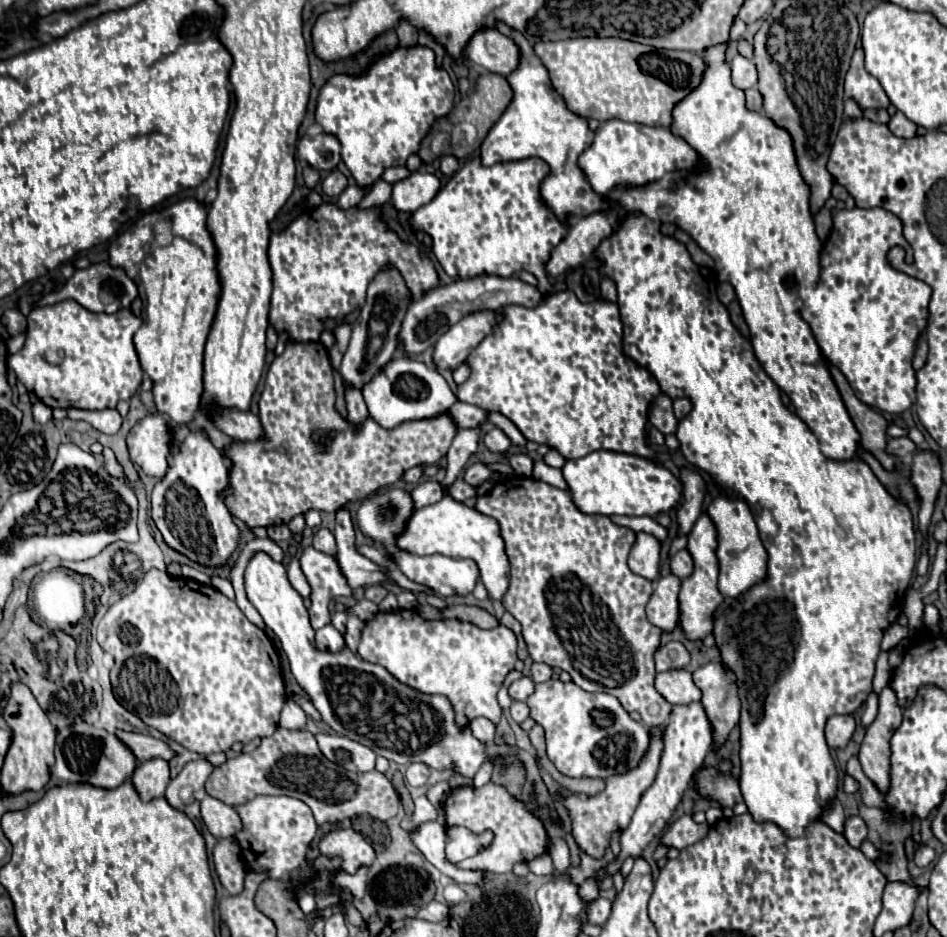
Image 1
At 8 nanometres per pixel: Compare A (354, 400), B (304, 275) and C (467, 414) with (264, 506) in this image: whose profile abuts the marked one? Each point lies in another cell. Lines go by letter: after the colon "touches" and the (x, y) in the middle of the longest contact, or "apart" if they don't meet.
A: touches (357, 422)
B: touches (304, 341)
C: touches (452, 418)

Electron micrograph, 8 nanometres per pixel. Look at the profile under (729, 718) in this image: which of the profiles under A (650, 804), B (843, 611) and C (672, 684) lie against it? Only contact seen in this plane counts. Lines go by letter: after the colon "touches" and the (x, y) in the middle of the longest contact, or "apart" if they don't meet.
A: touches (708, 721)
B: touches (736, 687)
C: touches (696, 685)

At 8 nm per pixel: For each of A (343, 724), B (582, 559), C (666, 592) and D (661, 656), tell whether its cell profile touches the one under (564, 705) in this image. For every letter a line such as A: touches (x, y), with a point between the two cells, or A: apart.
A: apart
B: touches (601, 692)
C: apart
D: apart

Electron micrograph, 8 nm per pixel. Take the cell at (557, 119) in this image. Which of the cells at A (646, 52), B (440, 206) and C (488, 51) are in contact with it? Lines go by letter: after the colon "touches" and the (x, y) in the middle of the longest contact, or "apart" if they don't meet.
A: touches (554, 86)
B: touches (540, 180)
C: touches (519, 54)

